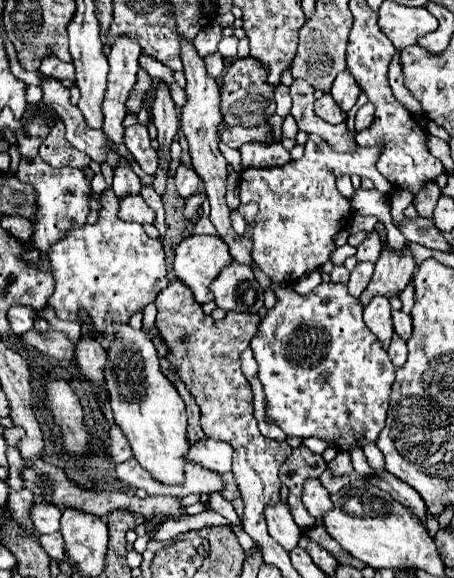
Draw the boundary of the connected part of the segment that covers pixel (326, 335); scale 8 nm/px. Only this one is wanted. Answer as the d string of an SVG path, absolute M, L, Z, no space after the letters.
M332 281L320 283L304 297L288 289L288 285L272 285L272 291L278 295L278 305L266 313L258 325L258 333L250 341L260 367L258 377L264 385L270 419L290 437L318 437L330 445L338 445L340 451L376 443L384 429L396 367L374 333L364 325L360 301L348 293L346 285Z

